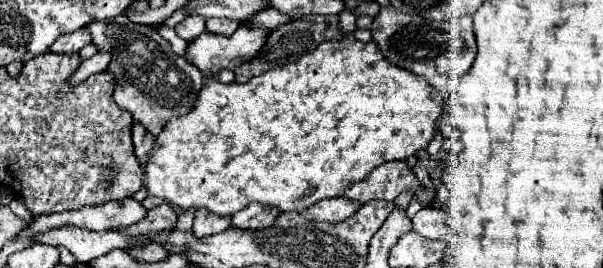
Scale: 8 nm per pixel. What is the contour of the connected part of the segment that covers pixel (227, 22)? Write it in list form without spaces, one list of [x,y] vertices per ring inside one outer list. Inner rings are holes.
[[[209,19],[207,21],[207,31],[217,33],[217,35],[233,35],[237,31],[239,23],[235,19]]]

